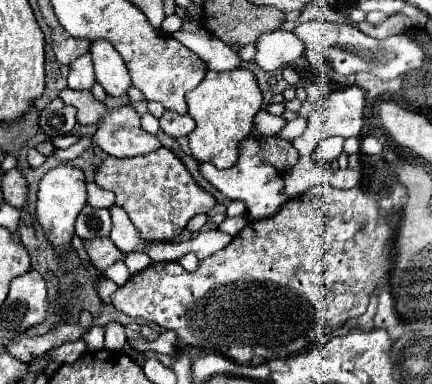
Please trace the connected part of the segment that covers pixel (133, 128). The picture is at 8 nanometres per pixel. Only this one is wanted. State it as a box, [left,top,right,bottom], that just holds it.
[61,88,161,158]

